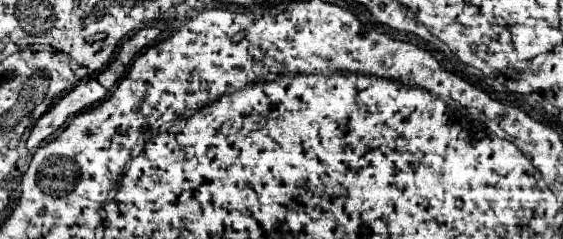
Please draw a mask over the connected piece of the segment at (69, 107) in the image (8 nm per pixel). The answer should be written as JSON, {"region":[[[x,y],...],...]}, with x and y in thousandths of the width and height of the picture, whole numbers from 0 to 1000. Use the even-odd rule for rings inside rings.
{"region":[[[167,322],[135,356],[82,481],[75,481],[64,506],[64,523],[57,531],[57,556],[50,573],[50,632],[60,632],[78,582],[85,582],[96,548],[103,548],[128,481],[181,423],[185,397],[188,397],[188,372]]]}

